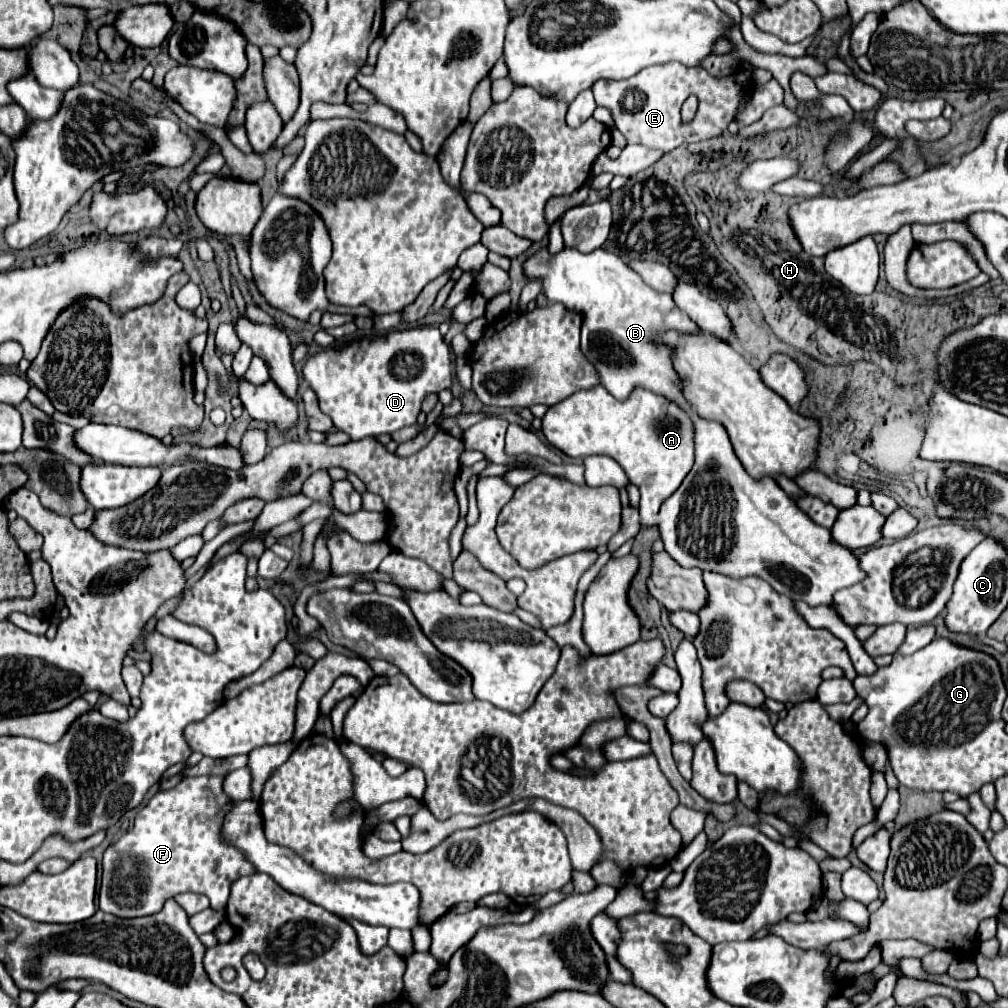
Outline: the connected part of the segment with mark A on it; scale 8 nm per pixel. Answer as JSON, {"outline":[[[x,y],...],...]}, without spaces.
{"outline":[[[605,387],[581,389],[553,405],[543,417],[543,435],[569,457],[609,455],[641,491],[639,525],[657,527],[659,507],[671,497],[693,467],[693,425],[679,407],[647,389],[635,389],[627,401],[617,401]]]}

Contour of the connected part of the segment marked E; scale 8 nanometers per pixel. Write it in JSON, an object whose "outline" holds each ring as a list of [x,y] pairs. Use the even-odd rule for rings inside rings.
{"outline":[[[665,63],[641,69],[637,75],[621,81],[597,81],[591,91],[599,107],[611,111],[615,127],[625,135],[627,145],[643,145],[659,151],[673,151],[683,143],[699,143],[721,135],[735,119],[739,99],[751,87],[751,71],[737,69],[729,77],[715,79],[701,67]],[[689,95],[699,97],[699,109],[691,123],[681,121],[681,105]]]}

